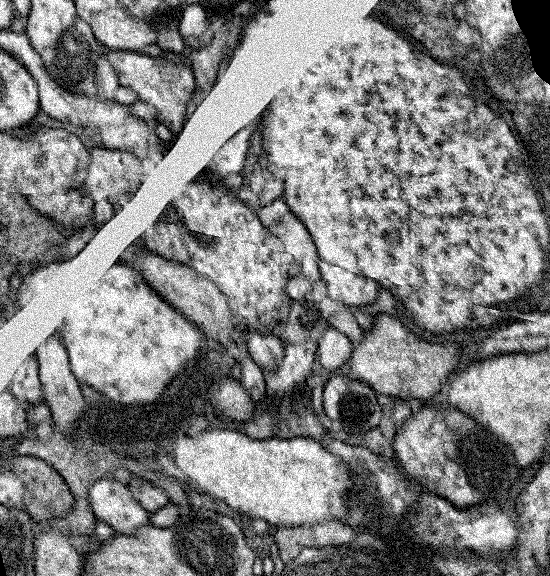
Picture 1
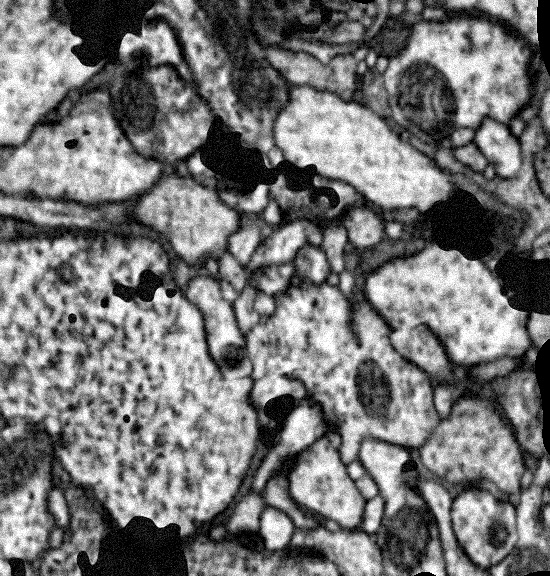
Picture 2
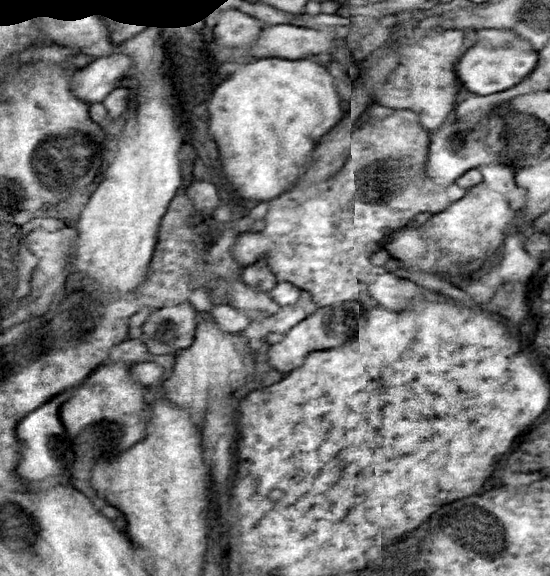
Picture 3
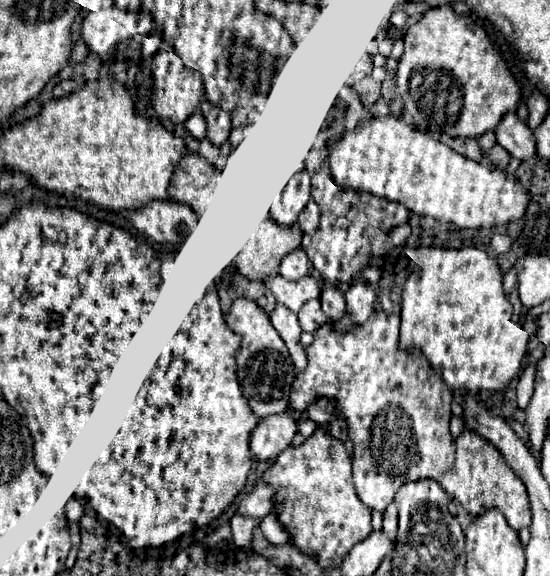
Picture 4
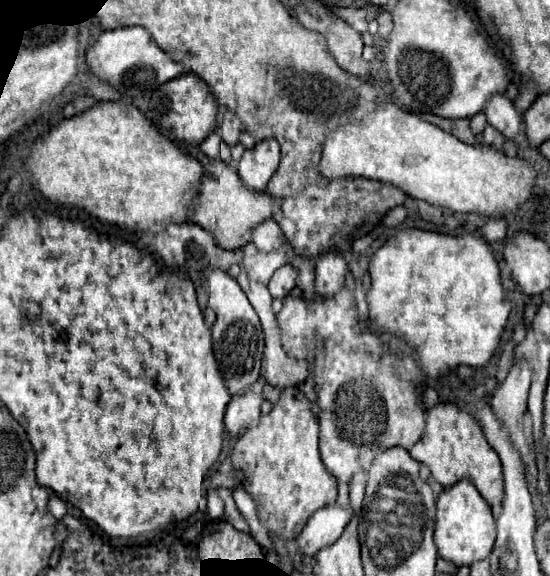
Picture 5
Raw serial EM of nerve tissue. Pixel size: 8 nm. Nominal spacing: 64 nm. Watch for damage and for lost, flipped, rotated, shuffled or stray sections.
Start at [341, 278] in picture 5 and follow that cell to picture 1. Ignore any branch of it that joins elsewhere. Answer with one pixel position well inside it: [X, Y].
[266, 352]

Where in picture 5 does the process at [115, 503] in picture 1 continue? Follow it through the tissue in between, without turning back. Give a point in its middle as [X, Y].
[500, 112]

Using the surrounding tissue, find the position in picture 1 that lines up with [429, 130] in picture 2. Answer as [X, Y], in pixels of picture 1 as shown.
[200, 520]

